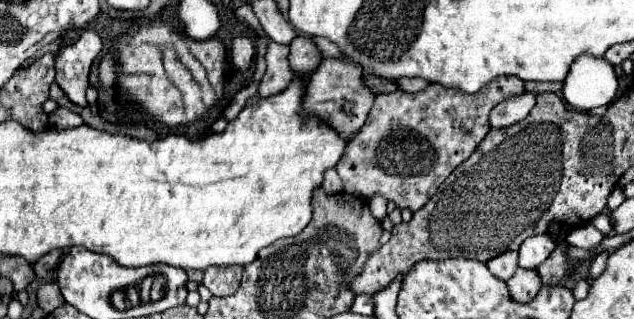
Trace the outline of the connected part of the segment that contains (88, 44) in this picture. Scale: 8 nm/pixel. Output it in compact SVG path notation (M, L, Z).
M86 29L82 37L74 45L62 47L62 53L56 61L56 83L66 93L66 97L86 107L86 89L88 89L88 73L94 59L102 51L102 39L96 31Z

